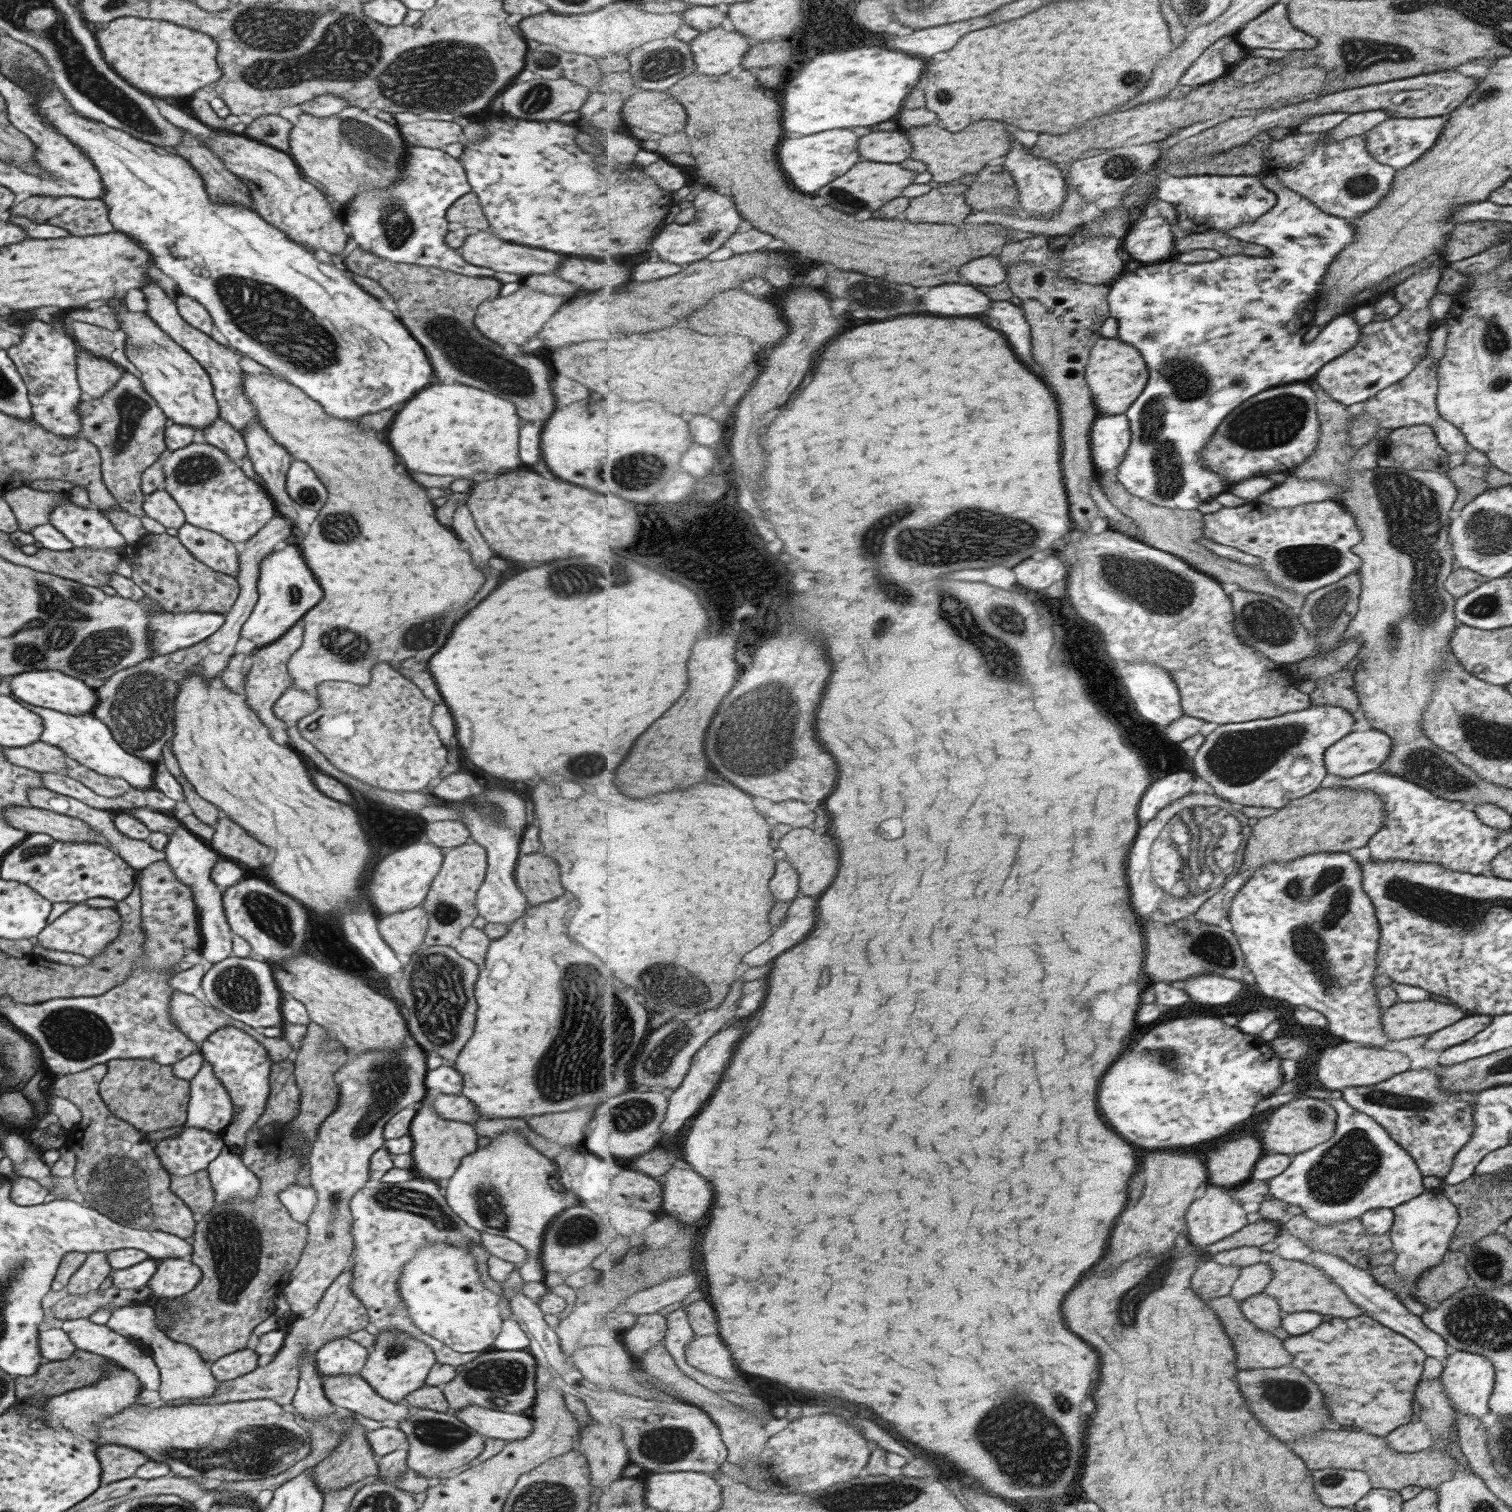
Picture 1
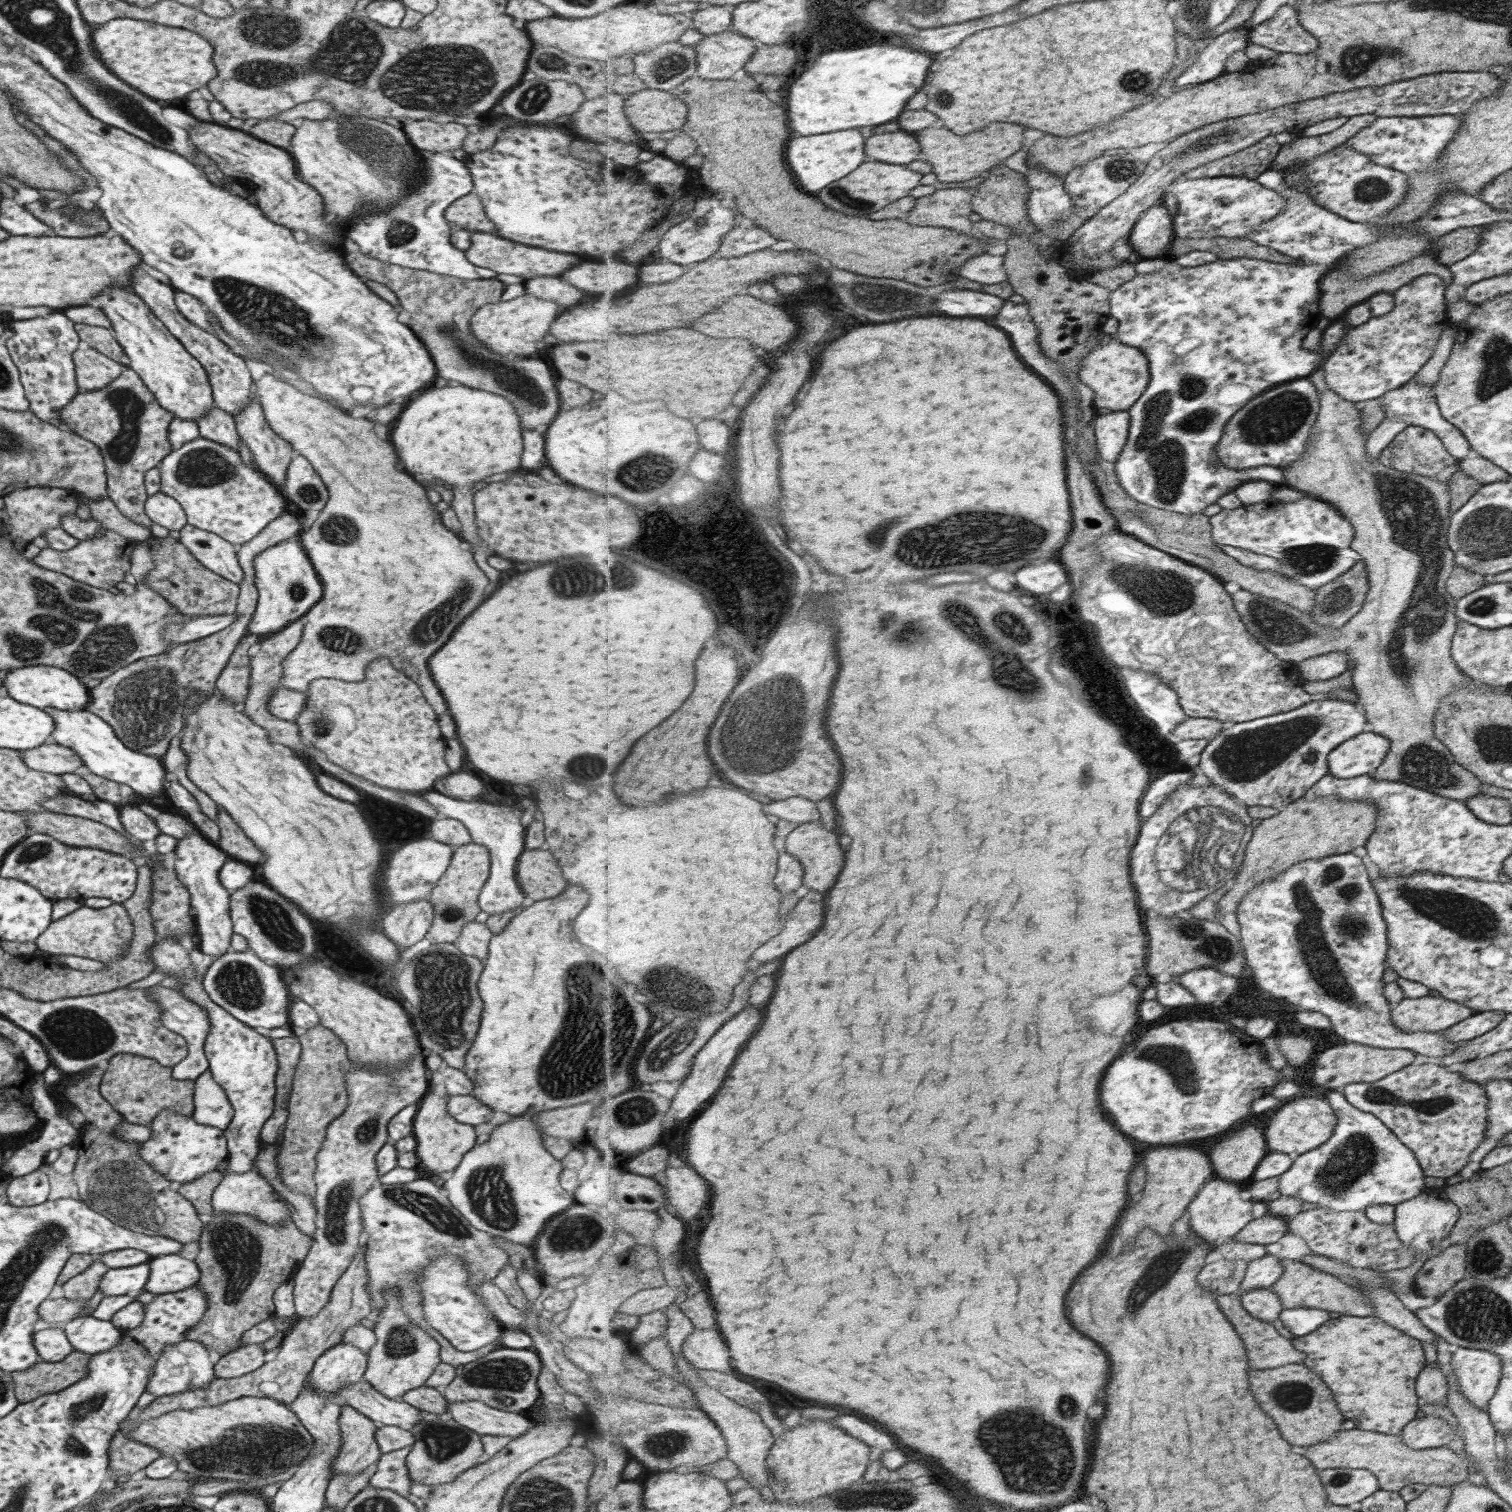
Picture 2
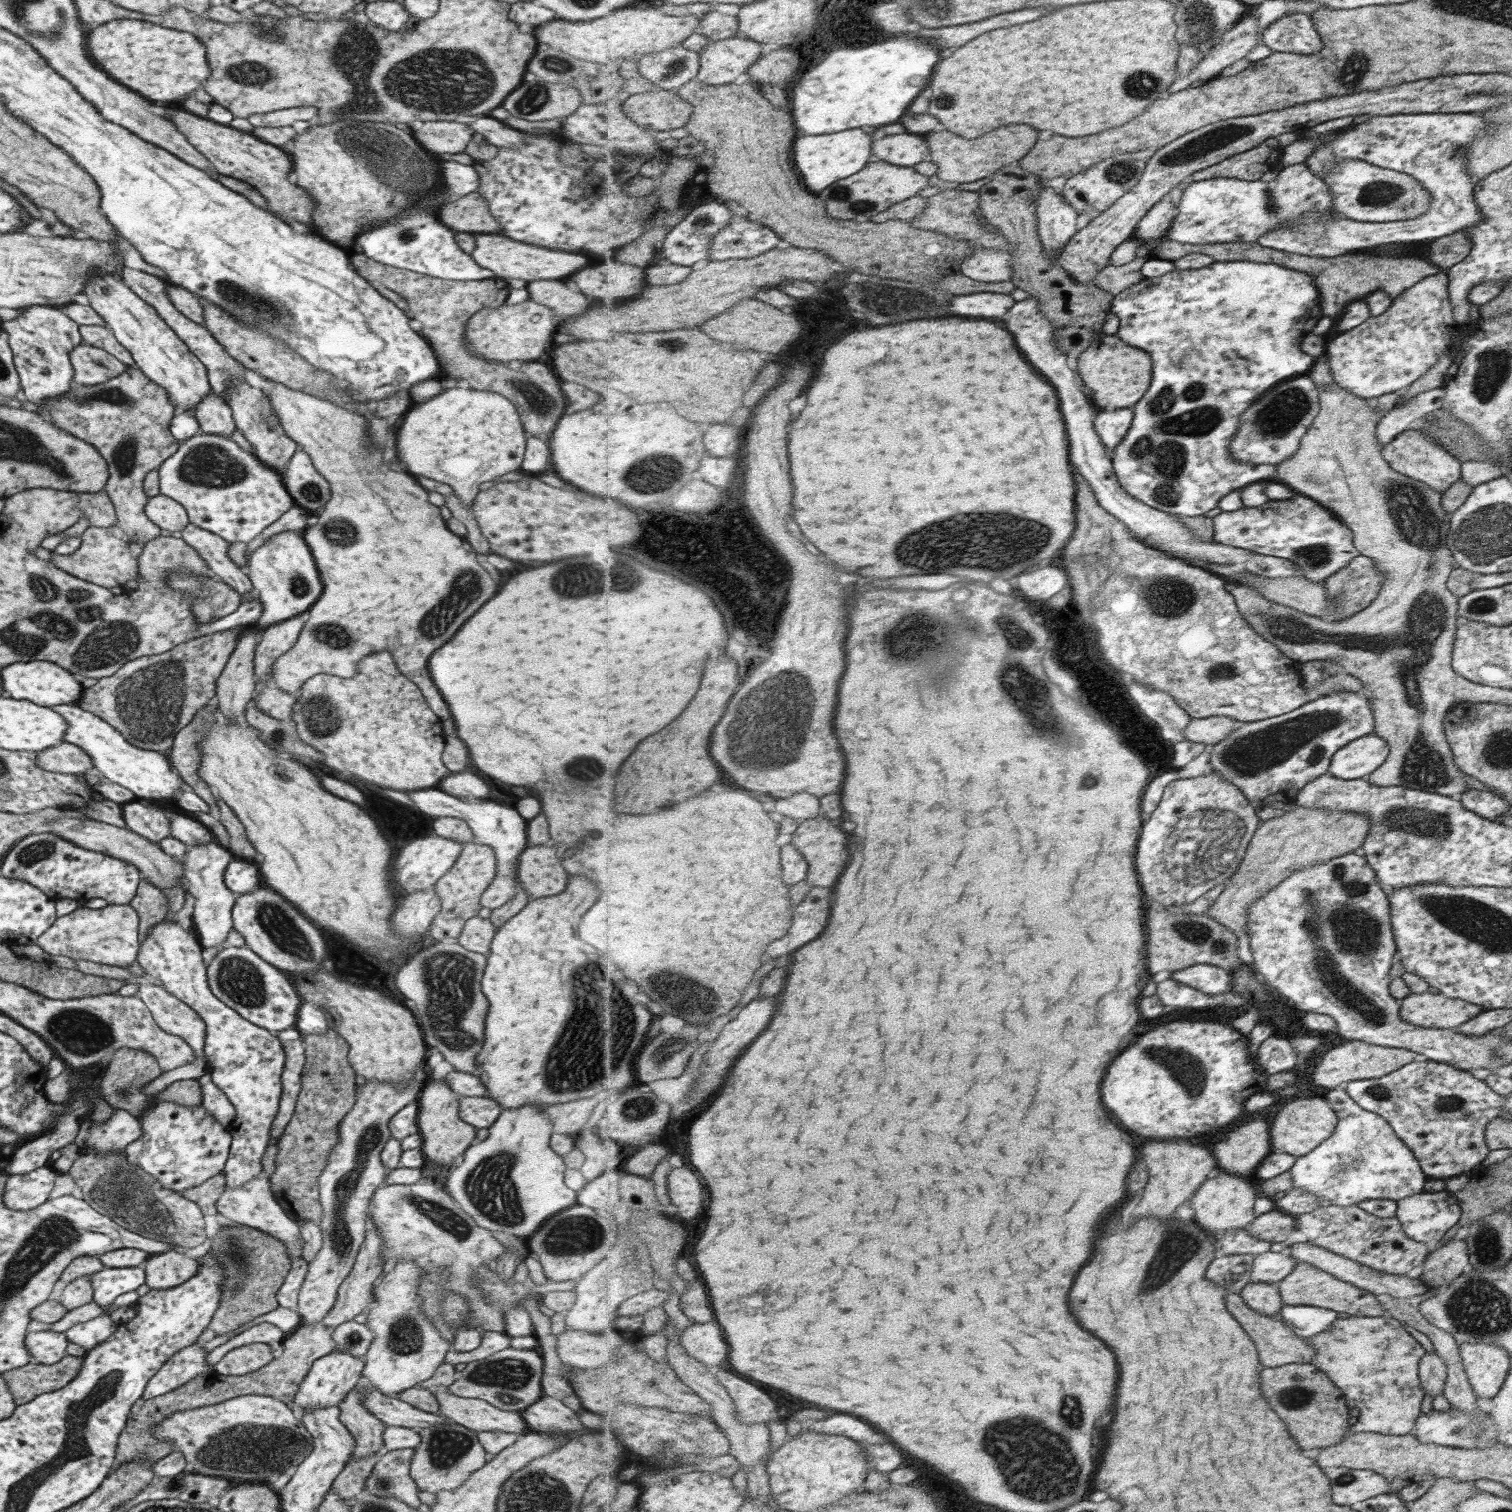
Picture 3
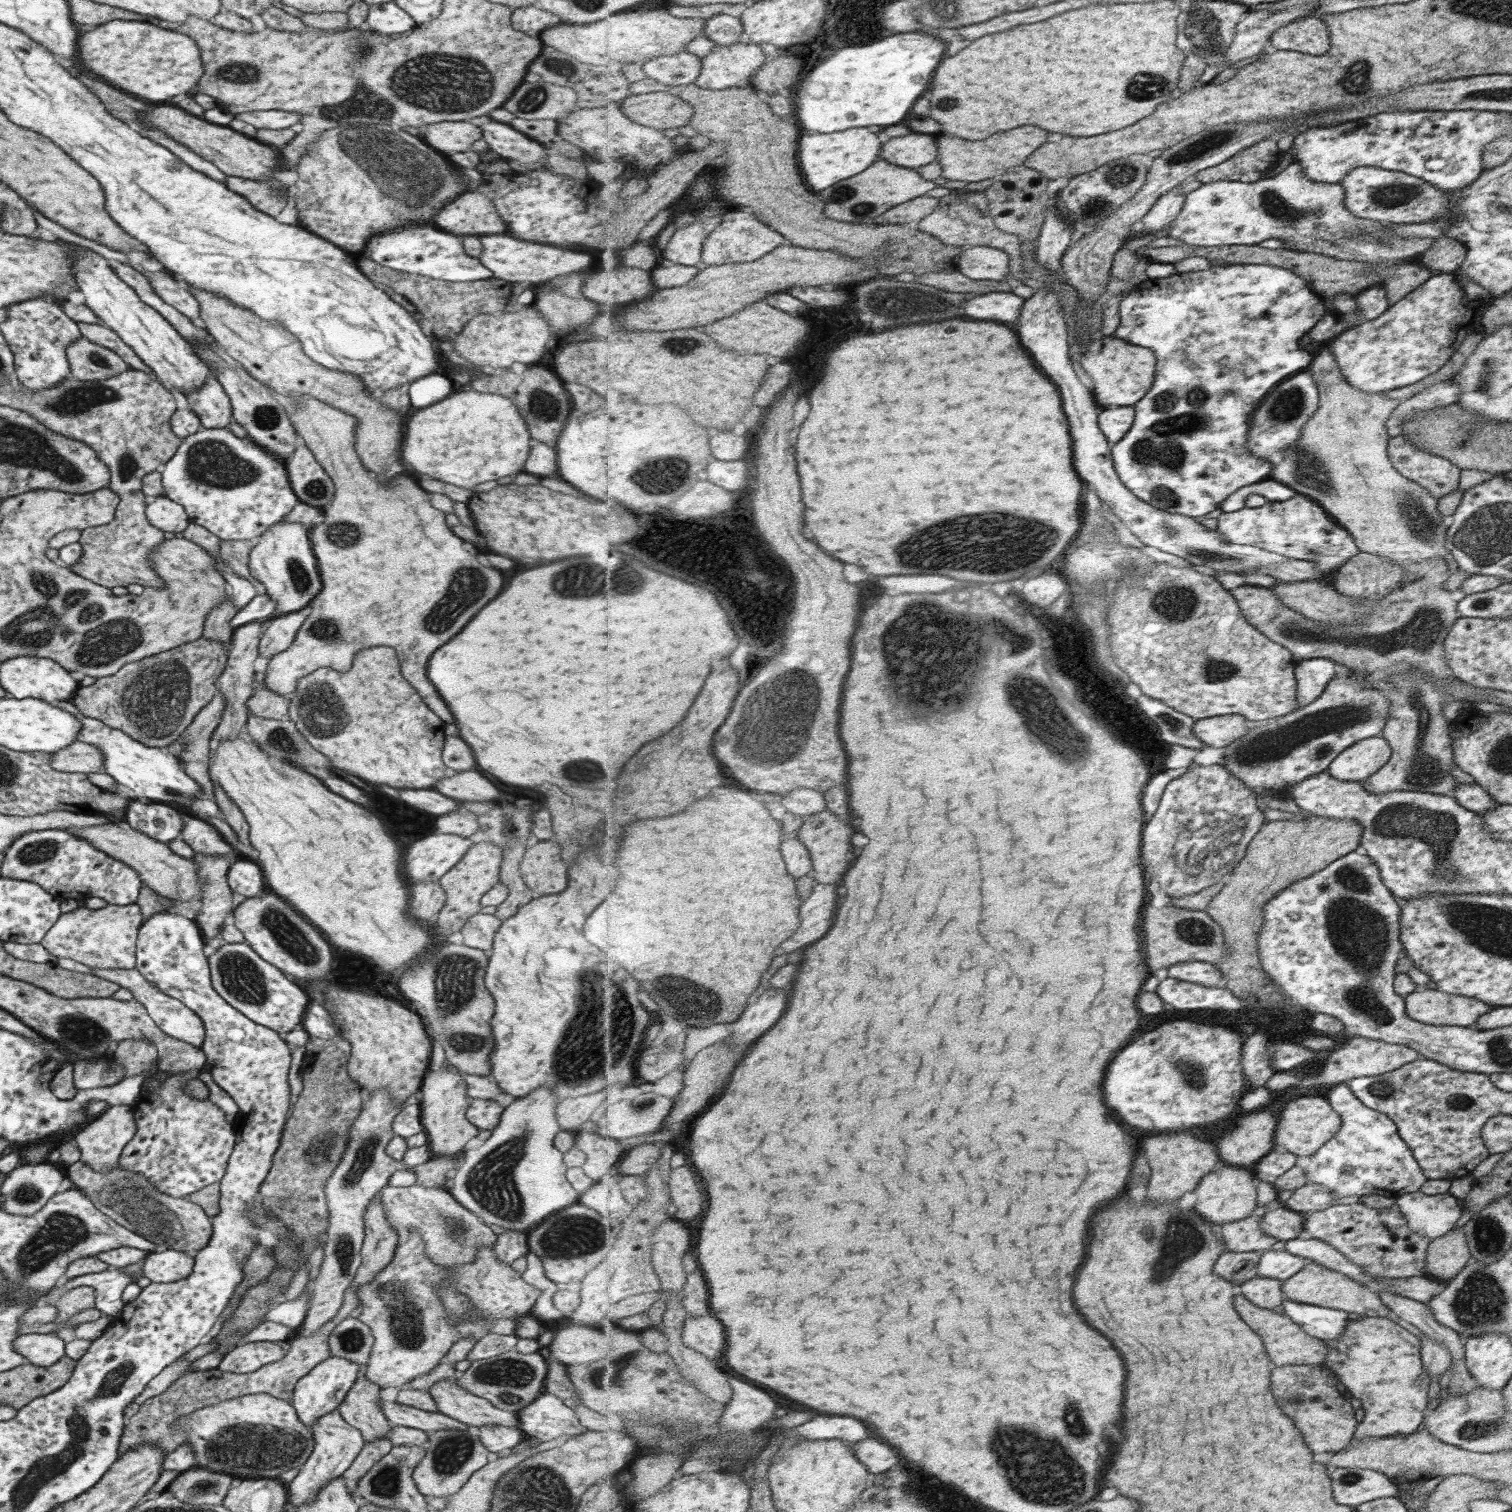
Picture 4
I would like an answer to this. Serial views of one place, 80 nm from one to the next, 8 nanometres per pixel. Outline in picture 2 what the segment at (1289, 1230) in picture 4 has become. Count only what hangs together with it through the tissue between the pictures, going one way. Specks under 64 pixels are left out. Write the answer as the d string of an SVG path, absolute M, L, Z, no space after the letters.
M1266 1214L1261 1218L1253 1219L1234 1239L1237 1242L1273 1244L1287 1233L1286 1222L1287 1219Z

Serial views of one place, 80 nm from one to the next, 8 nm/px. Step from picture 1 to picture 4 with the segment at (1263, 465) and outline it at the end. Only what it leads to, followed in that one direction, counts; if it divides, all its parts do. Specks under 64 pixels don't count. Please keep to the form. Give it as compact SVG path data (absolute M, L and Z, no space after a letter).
M1301 372L1298 376L1290 377L1272 388L1252 415L1248 438L1250 451L1267 459L1268 463L1278 463L1282 459L1283 452L1296 445L1301 436L1299 430L1315 412L1317 401L1318 392L1309 373Z

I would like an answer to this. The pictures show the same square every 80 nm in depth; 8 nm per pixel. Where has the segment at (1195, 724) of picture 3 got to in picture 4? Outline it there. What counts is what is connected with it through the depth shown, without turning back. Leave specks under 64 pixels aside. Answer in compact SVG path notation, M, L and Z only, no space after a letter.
M1227 714L1197 719L1194 734L1205 746L1225 749L1235 740L1243 739L1243 736L1251 733L1256 724L1241 714Z

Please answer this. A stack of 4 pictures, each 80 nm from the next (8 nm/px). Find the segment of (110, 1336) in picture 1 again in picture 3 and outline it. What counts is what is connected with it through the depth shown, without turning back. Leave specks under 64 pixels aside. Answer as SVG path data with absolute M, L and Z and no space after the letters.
M101 1314L83 1323L76 1323L65 1331L64 1336L70 1346L79 1345L87 1352L95 1344L103 1344L105 1340L109 1340L109 1336L117 1330L117 1327L110 1315Z

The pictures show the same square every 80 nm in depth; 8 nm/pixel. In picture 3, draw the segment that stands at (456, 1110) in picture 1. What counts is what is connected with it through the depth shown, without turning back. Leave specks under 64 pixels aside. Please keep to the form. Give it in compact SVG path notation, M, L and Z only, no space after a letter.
M463 1096L459 1099L459 1118L476 1129L488 1129L501 1111L501 1107L489 1097Z

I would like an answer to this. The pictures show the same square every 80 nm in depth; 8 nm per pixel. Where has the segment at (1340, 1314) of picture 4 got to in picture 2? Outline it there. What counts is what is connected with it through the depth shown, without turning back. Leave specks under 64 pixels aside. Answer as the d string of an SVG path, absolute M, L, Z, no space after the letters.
M1282 1308L1277 1317L1291 1335L1304 1338L1329 1319L1329 1312L1316 1308Z

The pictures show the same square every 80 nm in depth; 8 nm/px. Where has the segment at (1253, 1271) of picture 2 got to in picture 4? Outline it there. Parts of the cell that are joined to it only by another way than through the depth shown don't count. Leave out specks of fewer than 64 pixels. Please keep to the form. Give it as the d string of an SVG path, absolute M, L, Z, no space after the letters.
M1265 1250L1262 1253L1261 1261L1259 1261L1257 1277L1267 1277L1280 1281L1287 1280L1308 1263L1310 1263L1309 1260L1299 1258L1299 1256L1295 1256L1285 1250Z

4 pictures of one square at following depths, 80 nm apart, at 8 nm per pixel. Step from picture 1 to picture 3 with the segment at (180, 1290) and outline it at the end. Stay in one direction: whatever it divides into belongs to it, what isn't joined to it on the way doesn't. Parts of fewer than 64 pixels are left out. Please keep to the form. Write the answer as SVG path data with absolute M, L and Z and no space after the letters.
M169 1249L150 1255L143 1263L144 1283L150 1289L166 1289L197 1274L198 1262Z

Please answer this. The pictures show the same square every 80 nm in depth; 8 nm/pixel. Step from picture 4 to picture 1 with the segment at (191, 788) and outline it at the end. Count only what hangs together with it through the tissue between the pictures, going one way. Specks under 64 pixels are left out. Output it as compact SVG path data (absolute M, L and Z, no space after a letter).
M20 700L16 701L34 712L35 716L41 718L43 733L39 735L37 741L59 748L64 756L67 756L73 763L83 765L97 774L125 780L130 788L153 789L153 774L156 763L141 760L137 756L123 752L121 746L111 737L107 726L94 718L92 713L69 716L48 708L33 706Z

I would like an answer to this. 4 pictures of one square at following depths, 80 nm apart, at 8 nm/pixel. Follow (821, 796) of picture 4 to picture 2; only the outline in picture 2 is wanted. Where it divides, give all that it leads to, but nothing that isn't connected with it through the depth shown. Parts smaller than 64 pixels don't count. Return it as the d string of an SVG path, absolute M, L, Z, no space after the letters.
M804 796L791 797L782 801L774 801L767 805L767 814L775 815L783 820L799 824L819 821L821 818L818 803Z

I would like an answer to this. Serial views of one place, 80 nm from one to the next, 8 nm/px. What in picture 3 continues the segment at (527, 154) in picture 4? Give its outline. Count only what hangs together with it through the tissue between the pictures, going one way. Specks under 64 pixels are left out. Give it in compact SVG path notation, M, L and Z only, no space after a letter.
M477 116L467 125L496 148L513 148L513 146L524 144L520 131L507 128L503 126L502 121L497 121L490 116Z

